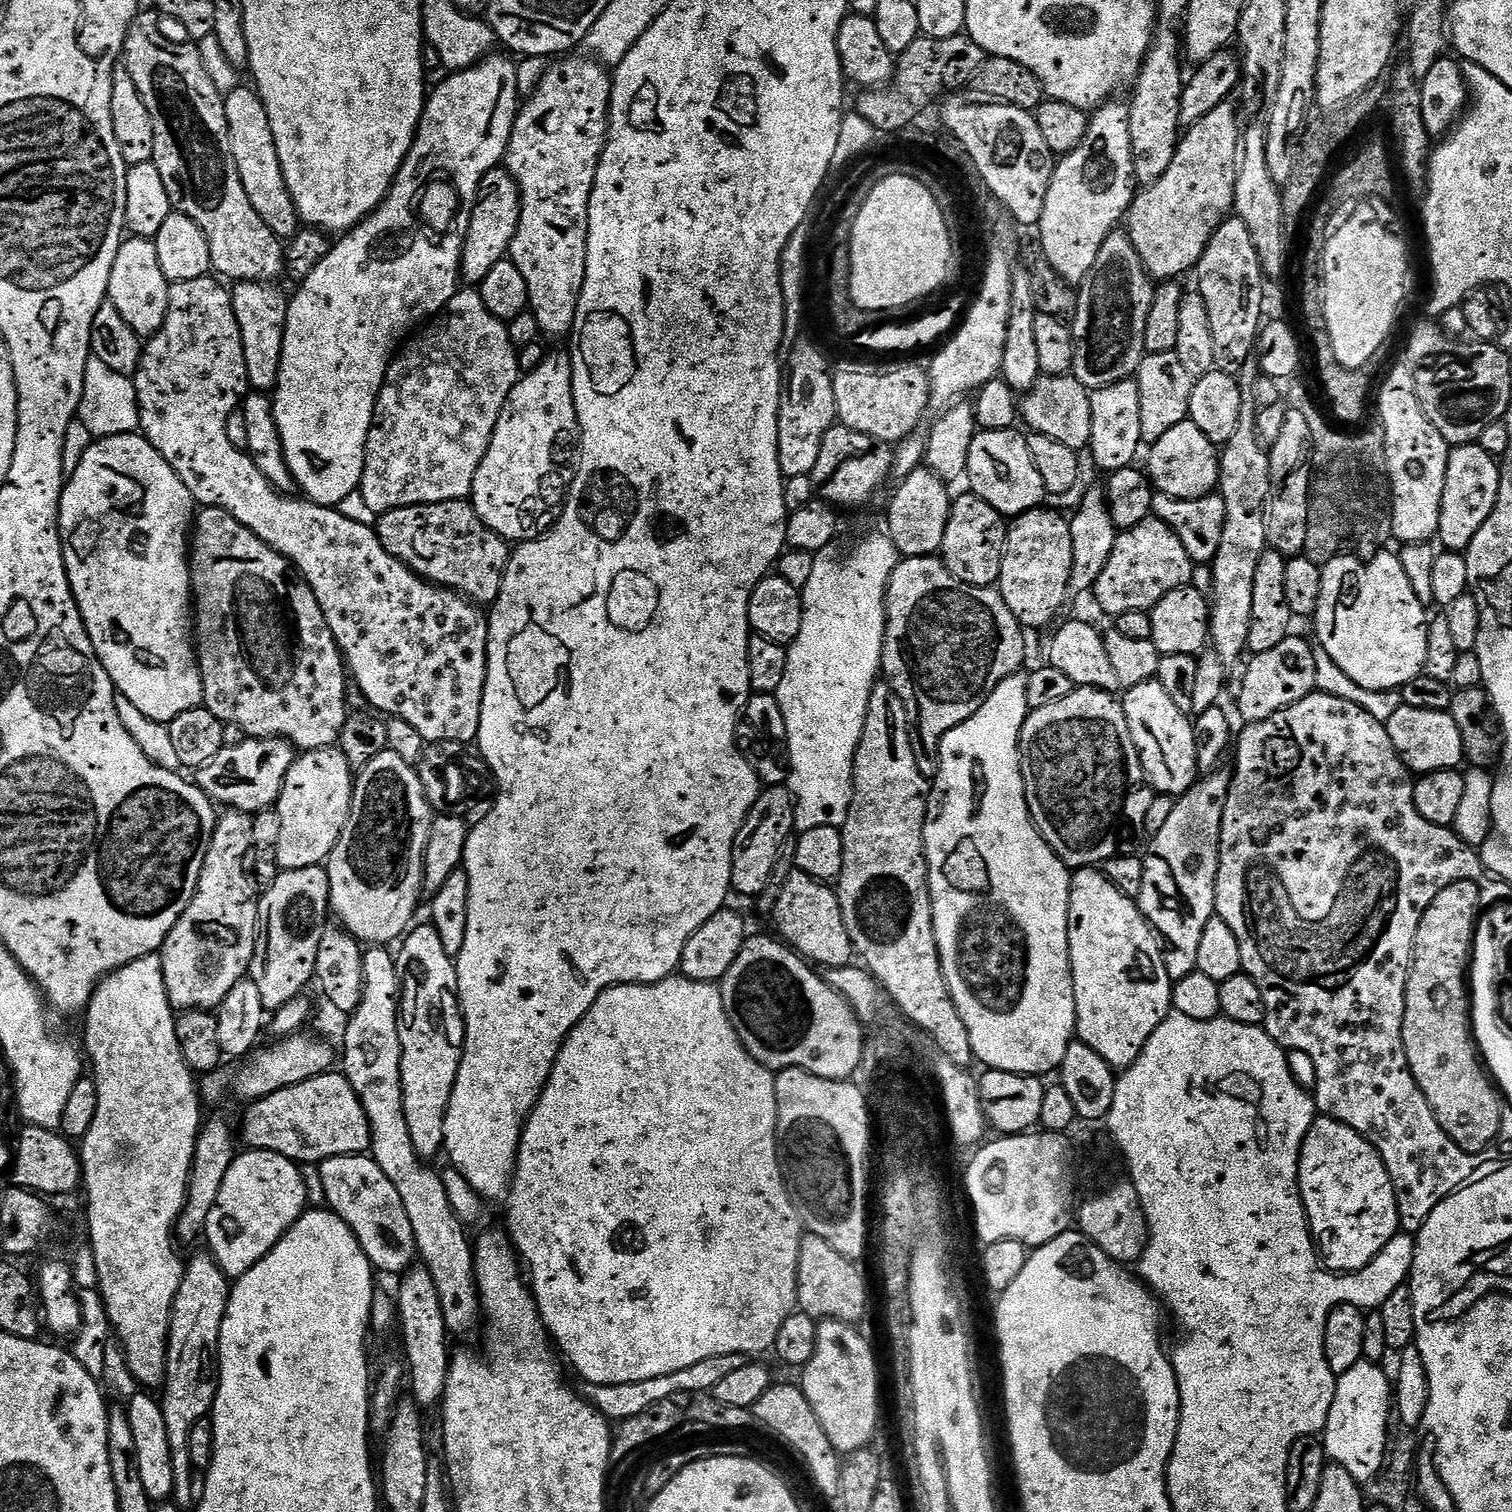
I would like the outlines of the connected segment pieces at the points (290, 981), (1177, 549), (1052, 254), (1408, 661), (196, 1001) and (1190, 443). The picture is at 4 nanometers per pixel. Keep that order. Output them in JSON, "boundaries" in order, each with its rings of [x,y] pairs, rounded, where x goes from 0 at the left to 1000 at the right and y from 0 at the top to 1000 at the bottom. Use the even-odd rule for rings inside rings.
{"boundaries":[[[[208,571],[204,574],[191,574],[190,575],[186,576],[185,579],[183,580],[181,584],[177,585],[175,591],[173,593],[173,601],[176,604],[176,611],[177,608],[177,628],[174,628],[173,635],[175,632],[175,646],[171,646],[171,650],[172,654],[173,655],[173,663],[175,663],[175,667],[182,668],[189,665],[189,663],[192,663],[194,660],[202,658],[204,650],[207,650],[209,644],[209,637],[210,636],[210,623],[213,623],[213,618],[214,614],[217,613],[218,610],[218,599],[220,597],[220,592],[218,591],[218,581],[217,580],[216,573]]],[[[760,343],[753,348],[744,349],[738,355],[738,360],[724,390],[725,399],[733,409],[745,405],[759,405],[774,390],[789,386],[790,374],[784,361],[769,345]]],[[[733,67],[724,72],[720,83],[720,88],[710,100],[702,103],[696,112],[694,126],[692,128],[692,136],[689,139],[689,144],[687,149],[688,153],[688,164],[690,171],[693,173],[704,187],[710,189],[716,188],[724,176],[724,171],[726,171],[726,165],[729,165],[729,160],[735,153],[739,153],[738,148],[744,145],[749,132],[751,130],[753,122],[750,115],[750,102],[747,94],[747,83],[746,83],[746,71],[744,69]]],[[[911,364],[905,373],[901,373],[899,371],[901,370],[894,366],[880,368],[874,376],[874,393],[869,408],[872,428],[882,435],[885,443],[888,443],[890,448],[896,448],[898,454],[909,458],[927,456],[941,445],[946,412],[946,407],[942,405],[943,401],[938,398],[933,382],[930,382],[930,377],[927,377],[925,367],[918,364]]],[[[151,536],[144,542],[143,548],[139,554],[138,564],[134,573],[130,593],[126,599],[118,607],[116,612],[112,615],[107,628],[108,649],[111,655],[111,662],[116,668],[143,668],[146,663],[157,652],[159,648],[165,645],[164,640],[167,634],[170,634],[169,610],[173,610],[173,601],[171,597],[170,585],[167,580],[161,575],[161,568],[165,568],[167,562],[167,540],[163,537]]],[[[782,278],[776,284],[771,284],[769,290],[766,290],[761,294],[762,300],[759,302],[759,310],[758,314],[762,319],[762,322],[765,325],[771,325],[772,328],[776,329],[795,329],[805,325],[807,319],[807,302],[806,301],[805,294],[800,292],[792,282],[790,282],[788,278]]]]}

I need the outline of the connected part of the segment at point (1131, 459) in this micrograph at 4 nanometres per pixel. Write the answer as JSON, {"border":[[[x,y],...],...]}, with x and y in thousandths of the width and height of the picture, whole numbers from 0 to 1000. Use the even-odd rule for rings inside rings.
{"border":[[[751,251],[740,251],[731,257],[726,257],[722,260],[722,276],[721,276],[721,288],[720,296],[722,304],[730,312],[735,313],[743,310],[749,309],[752,306],[751,298],[755,294],[755,276],[753,266],[753,255]]]}

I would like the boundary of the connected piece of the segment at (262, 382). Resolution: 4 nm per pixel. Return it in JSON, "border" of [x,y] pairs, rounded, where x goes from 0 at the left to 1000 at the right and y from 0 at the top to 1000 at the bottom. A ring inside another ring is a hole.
{"border":[[[162,185],[153,191],[155,208],[161,227],[164,253],[169,258],[182,257],[185,249],[185,237],[188,228],[188,216],[190,210],[191,196],[180,187]],[[177,257],[177,257],[175,257]]]}

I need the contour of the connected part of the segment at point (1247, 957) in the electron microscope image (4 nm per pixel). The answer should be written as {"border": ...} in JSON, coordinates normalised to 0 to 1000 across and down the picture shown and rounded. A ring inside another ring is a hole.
{"border":[[[871,456],[861,462],[861,464],[856,464],[856,467],[851,470],[837,476],[823,478],[822,481],[823,485],[821,487],[819,485],[819,491],[816,495],[817,511],[814,511],[815,519],[812,521],[807,547],[804,605],[808,606],[813,612],[813,615],[816,615],[816,620],[819,620],[819,626],[821,628],[820,640],[822,645],[829,647],[832,655],[835,655],[836,677],[839,685],[850,694],[862,695],[868,700],[870,706],[869,727],[871,736],[888,741],[909,758],[923,788],[926,812],[932,816],[936,816],[939,814],[951,795],[956,794],[960,788],[964,788],[982,774],[986,773],[991,767],[991,763],[988,761],[980,761],[978,763],[968,762],[958,752],[956,747],[954,747],[947,732],[937,718],[927,687],[930,649],[931,642],[934,639],[934,626],[937,624],[937,616],[940,604],[944,601],[946,597],[948,597],[948,594],[951,594],[951,591],[956,589],[956,586],[965,582],[972,582],[981,586],[985,582],[985,577],[979,569],[978,563],[974,559],[964,553],[960,547],[954,548],[946,545],[943,544],[943,541],[940,541],[940,538],[938,538],[934,527],[935,514],[923,497],[917,481],[905,469],[890,462]]]}

